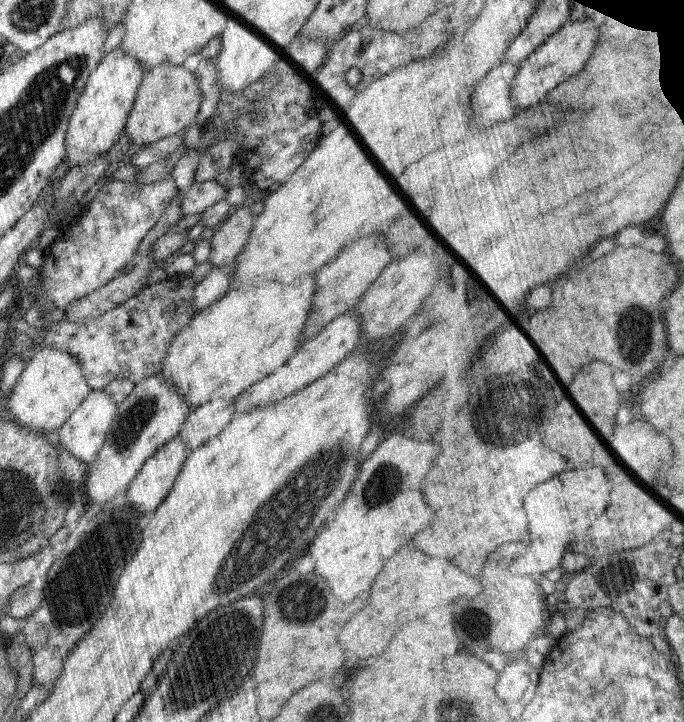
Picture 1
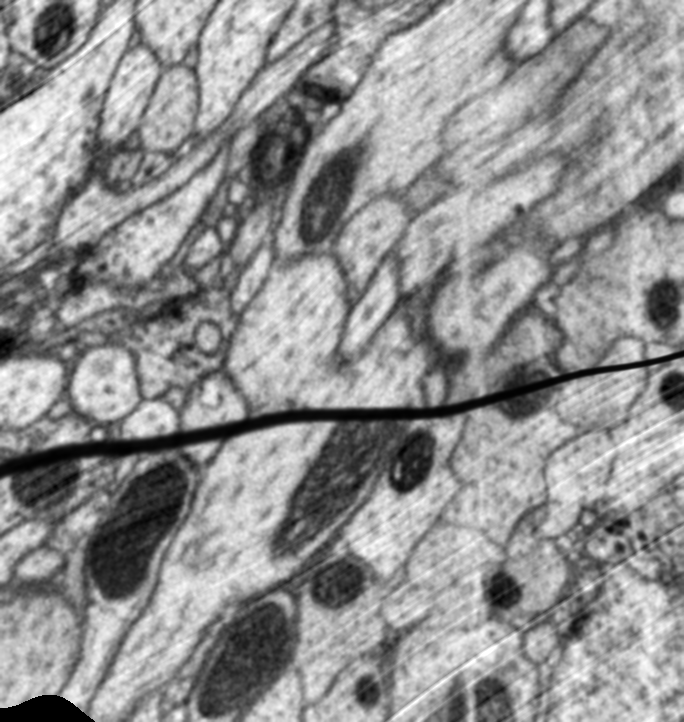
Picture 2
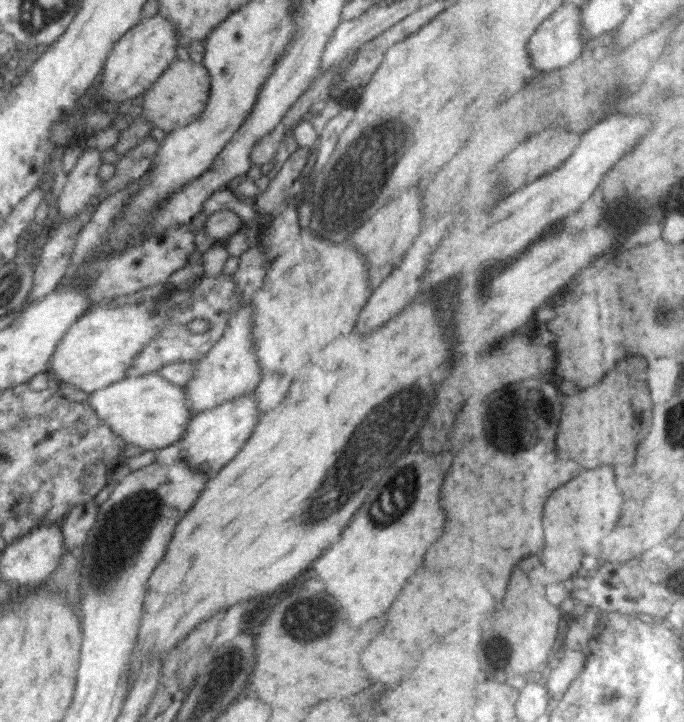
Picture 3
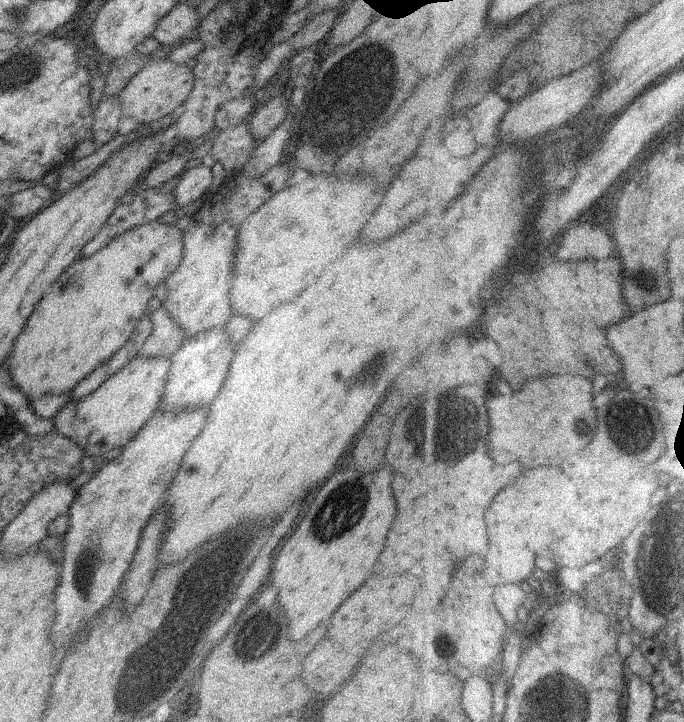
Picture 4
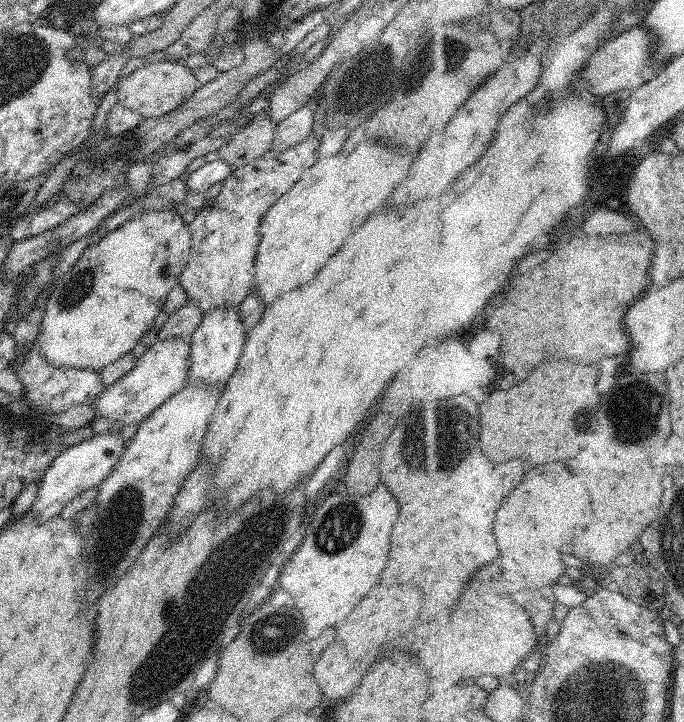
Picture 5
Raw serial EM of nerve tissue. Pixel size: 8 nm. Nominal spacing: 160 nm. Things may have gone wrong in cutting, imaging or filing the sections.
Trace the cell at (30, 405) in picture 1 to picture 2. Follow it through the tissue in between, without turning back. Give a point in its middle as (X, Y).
(105, 386)

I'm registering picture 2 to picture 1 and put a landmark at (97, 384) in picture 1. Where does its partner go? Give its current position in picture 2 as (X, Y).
(140, 402)

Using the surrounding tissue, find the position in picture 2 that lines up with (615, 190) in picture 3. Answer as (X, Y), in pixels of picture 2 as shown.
(607, 161)

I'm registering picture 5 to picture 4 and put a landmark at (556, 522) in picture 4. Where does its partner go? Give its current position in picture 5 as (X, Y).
(572, 514)

